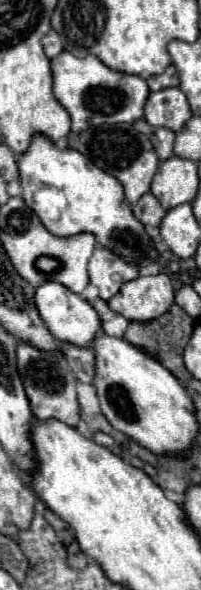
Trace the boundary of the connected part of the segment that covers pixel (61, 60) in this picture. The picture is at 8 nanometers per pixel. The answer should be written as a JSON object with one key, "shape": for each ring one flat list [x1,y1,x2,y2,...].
{"shape":[[62,51,58,59,52,59,50,67,54,77,54,97,70,113,74,133,104,123,134,123,144,115,142,109,150,89,142,77,112,71,96,55,78,59,68,51]]}

